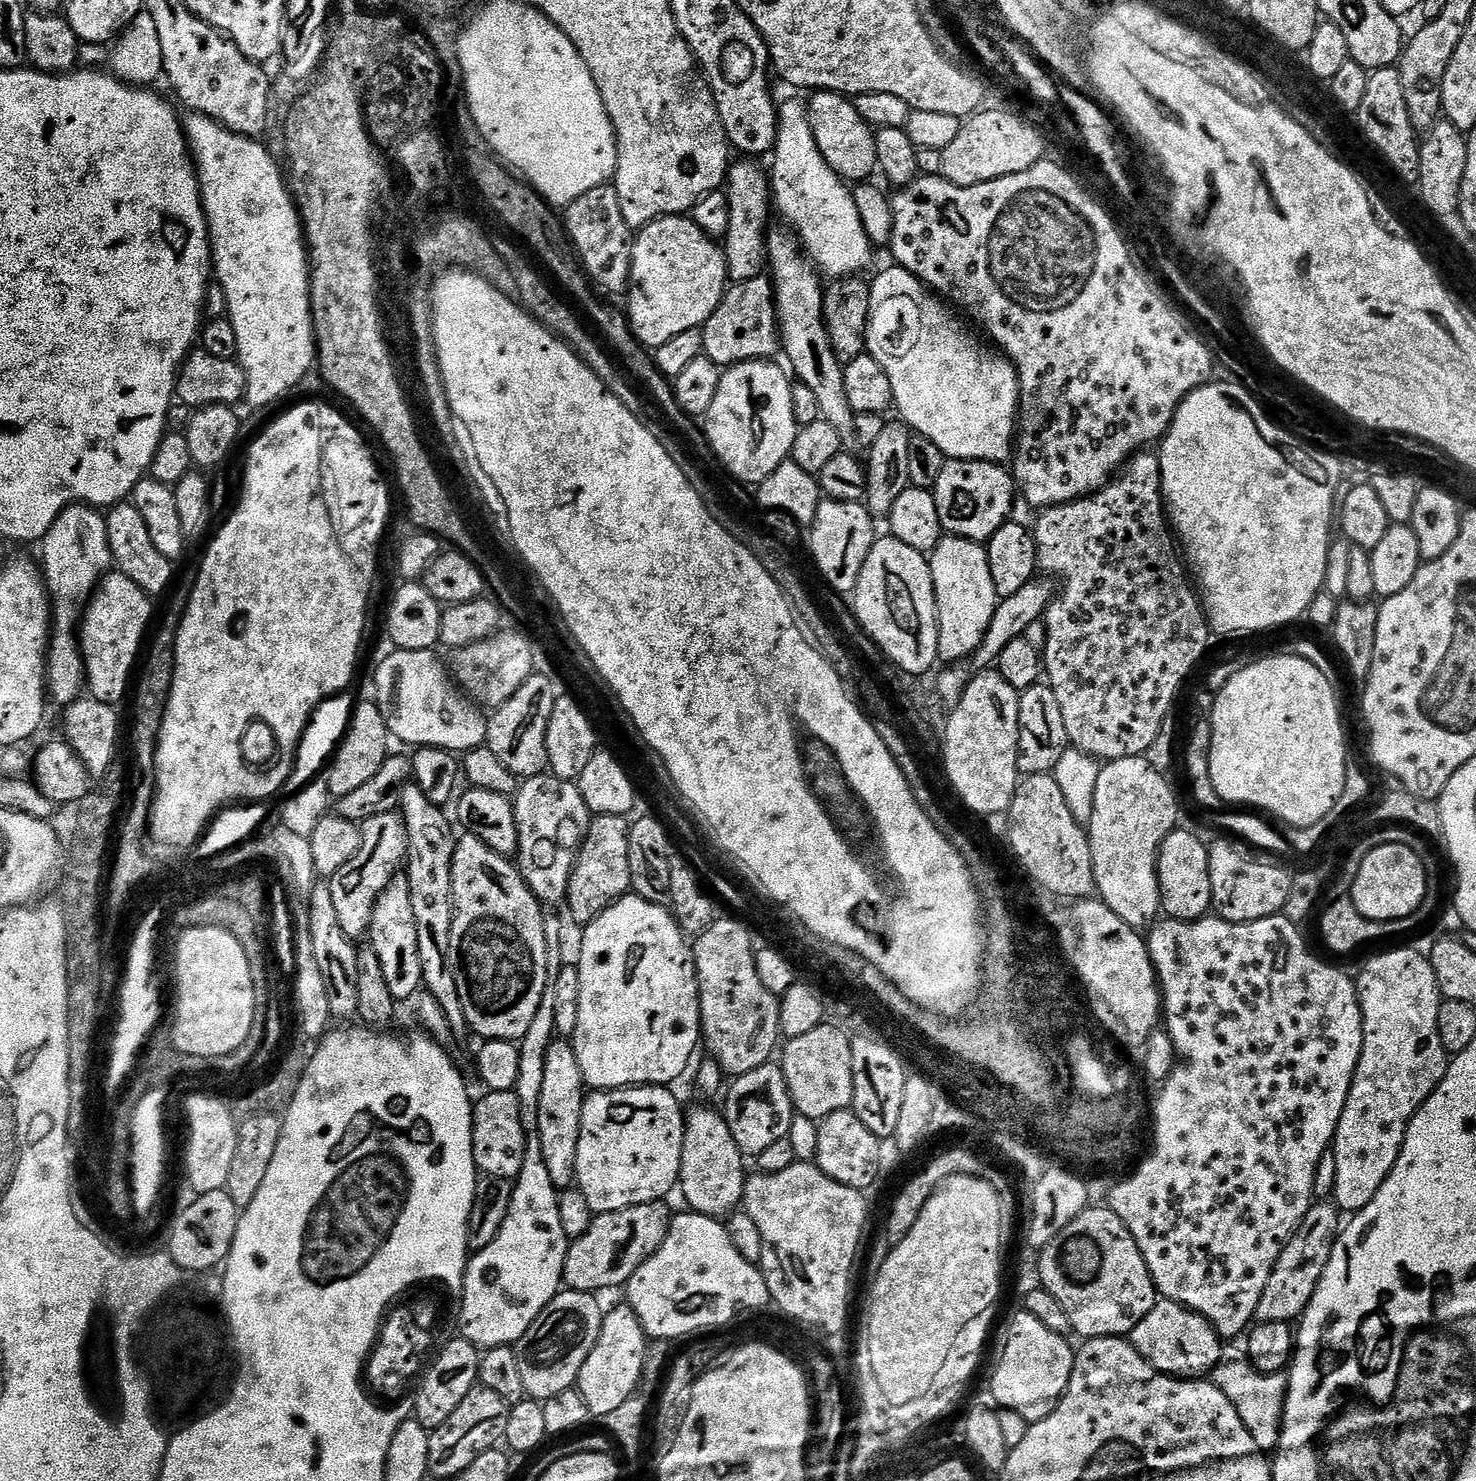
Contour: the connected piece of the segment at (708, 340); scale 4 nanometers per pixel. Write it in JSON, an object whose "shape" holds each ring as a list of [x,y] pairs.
{"shape":[[[761,274],[740,283],[733,283],[720,299],[719,306],[704,323],[703,355],[721,366],[741,364],[747,360],[766,360],[775,357],[781,347],[776,323],[776,294],[771,279]]]}

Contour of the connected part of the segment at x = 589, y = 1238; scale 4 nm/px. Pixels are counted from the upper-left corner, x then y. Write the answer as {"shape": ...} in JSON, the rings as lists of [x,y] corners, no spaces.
{"shape":[[[667,1203],[639,1204],[617,1212],[593,1215],[592,1225],[573,1239],[568,1246],[564,1262],[562,1284],[573,1292],[599,1293],[599,1288],[616,1288],[627,1285],[628,1279],[642,1266],[648,1256],[660,1248],[668,1233],[670,1211]]]}

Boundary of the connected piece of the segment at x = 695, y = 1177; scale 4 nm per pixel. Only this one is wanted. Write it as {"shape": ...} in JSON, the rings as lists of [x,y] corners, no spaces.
{"shape":[[[688,1108],[684,1117],[684,1141],[682,1142],[682,1162],[680,1163],[679,1191],[684,1191],[684,1200],[693,1212],[717,1218],[727,1217],[741,1207],[744,1198],[744,1172],[746,1157],[730,1134],[730,1126],[719,1111],[712,1108]]]}

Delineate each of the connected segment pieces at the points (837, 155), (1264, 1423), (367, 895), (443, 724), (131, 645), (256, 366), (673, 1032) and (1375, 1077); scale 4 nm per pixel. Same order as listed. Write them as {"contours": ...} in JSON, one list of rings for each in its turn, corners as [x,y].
{"contours":[[[[816,90],[811,93],[812,100],[807,101],[808,121],[814,134],[814,142],[818,142],[818,150],[822,150],[822,158],[830,162],[830,166],[839,176],[848,182],[864,182],[869,179],[871,172],[877,171],[876,166],[876,134],[873,125],[868,124],[858,114],[855,103],[847,95],[838,92]]],[[[1225,1347],[1219,1362],[1210,1373],[1211,1383],[1215,1384],[1226,1398],[1238,1410],[1246,1430],[1258,1442],[1260,1449],[1268,1454],[1279,1445],[1282,1415],[1284,1413],[1284,1397],[1286,1395],[1286,1380],[1283,1375],[1259,1372],[1251,1360],[1248,1359],[1245,1349]]],[[[395,811],[378,813],[361,823],[359,829],[360,845],[354,858],[350,858],[350,862],[346,862],[346,866],[327,881],[338,929],[348,938],[363,937],[367,933],[372,911],[382,890],[386,890],[393,876],[401,871],[410,849],[405,822]]],[[[392,650],[376,668],[374,702],[382,710],[382,718],[395,739],[397,736],[402,743],[414,744],[413,746],[419,746],[421,749],[444,749],[448,753],[463,754],[469,752],[471,748],[481,747],[487,741],[488,720],[475,703],[468,702],[468,705],[464,705],[465,697],[458,691],[453,677],[444,669],[443,662],[435,656],[436,654],[432,650],[426,652]]],[[[112,570],[105,575],[96,585],[96,590],[92,593],[78,625],[85,677],[91,672],[134,672],[142,645],[149,635],[148,623],[152,620],[152,604],[153,597],[146,595],[138,586],[134,586],[134,582],[126,578],[126,574]]],[[[199,114],[185,115],[182,120],[182,127],[186,137],[186,145],[190,153],[190,159],[196,170],[196,178],[200,181],[200,201],[204,203],[204,217],[208,220],[208,240],[212,243],[212,266],[214,269],[214,280],[221,284],[225,291],[225,300],[228,303],[226,319],[232,324],[234,338],[237,339],[237,350],[235,359],[240,361],[246,374],[246,386],[244,395],[246,404],[252,408],[264,408],[275,400],[280,400],[308,371],[313,371],[317,363],[316,334],[312,330],[312,297],[310,295],[310,256],[306,251],[306,237],[302,227],[300,213],[290,195],[289,185],[280,177],[272,156],[260,145],[259,139],[251,136],[237,136],[223,128],[209,116]]],[[[629,894],[620,897],[611,904],[598,918],[594,918],[584,928],[580,963],[580,981],[578,982],[578,1014],[577,1028],[574,1030],[570,1043],[578,1058],[580,1073],[585,1085],[592,1090],[611,1090],[613,1088],[635,1088],[637,1086],[668,1086],[688,1068],[692,1055],[696,1052],[696,1044],[701,1043],[700,1030],[700,987],[696,981],[696,963],[692,961],[692,949],[685,933],[676,925],[676,917],[664,904],[646,902],[641,896]]],[[[1404,946],[1393,947],[1396,948],[1393,952],[1384,952],[1381,956],[1374,957],[1361,970],[1360,976],[1358,975],[1358,979],[1356,980],[1356,990],[1360,998],[1360,1012],[1364,1015],[1364,1045],[1362,1046],[1360,1061],[1356,1067],[1356,1077],[1352,1079],[1352,1089],[1348,1095],[1348,1101],[1342,1110],[1342,1118],[1336,1127],[1336,1139],[1334,1141],[1334,1152],[1336,1148],[1336,1197],[1334,1197],[1334,1203],[1337,1209],[1344,1214],[1361,1212],[1374,1198],[1374,1194],[1378,1194],[1382,1182],[1386,1182],[1390,1170],[1396,1165],[1400,1157],[1400,1151],[1397,1150],[1396,1144],[1403,1146],[1404,1136],[1408,1133],[1408,1123],[1416,1117],[1416,1111],[1428,1101],[1432,1091],[1440,1085],[1444,1073],[1448,1071],[1450,1063],[1449,1057],[1442,1046],[1442,1038],[1438,1038],[1438,1010],[1440,1009],[1442,997],[1440,987],[1436,981],[1436,975],[1432,969],[1431,959],[1425,953],[1423,956],[1422,953],[1415,952],[1412,948],[1400,947]]]]}

